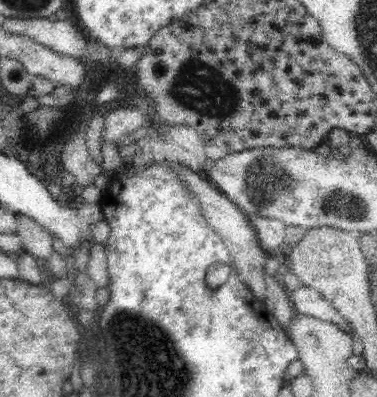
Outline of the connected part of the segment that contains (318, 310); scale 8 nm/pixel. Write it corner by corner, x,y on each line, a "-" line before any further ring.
301,286
291,291
289,298
301,315
332,321
337,323
341,329
351,333
351,330
348,330
347,321
342,315
339,315
339,312
325,298
307,286

